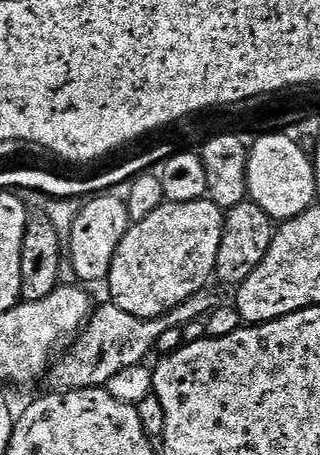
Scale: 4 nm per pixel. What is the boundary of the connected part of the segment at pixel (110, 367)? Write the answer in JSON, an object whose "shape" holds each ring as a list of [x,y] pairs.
{"shape":[[[213,288],[199,291],[161,318],[140,318],[131,316],[131,312],[123,312],[112,304],[98,305],[90,314],[89,321],[81,333],[72,339],[68,349],[50,365],[47,382],[50,382],[53,385],[50,387],[57,392],[108,387],[111,376],[123,372],[123,368],[142,365],[146,361],[145,357],[156,351],[157,341],[159,336],[163,336],[163,332],[188,327],[188,322],[211,313],[216,306],[217,294]]]}

